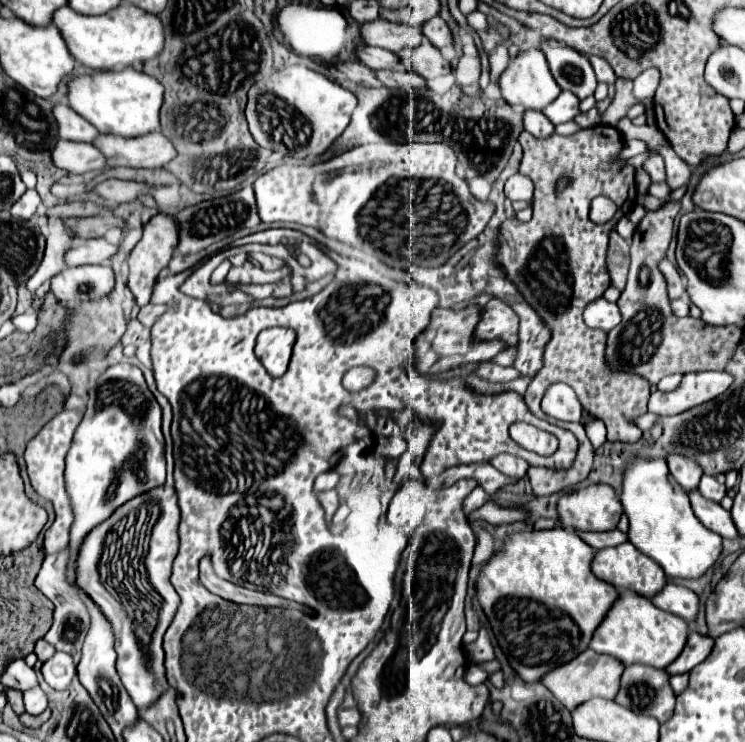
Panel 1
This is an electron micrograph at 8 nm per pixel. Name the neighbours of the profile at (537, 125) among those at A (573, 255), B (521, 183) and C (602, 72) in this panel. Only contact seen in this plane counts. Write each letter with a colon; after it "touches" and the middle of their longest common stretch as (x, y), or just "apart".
A: touches (538, 137)
B: apart
C: apart

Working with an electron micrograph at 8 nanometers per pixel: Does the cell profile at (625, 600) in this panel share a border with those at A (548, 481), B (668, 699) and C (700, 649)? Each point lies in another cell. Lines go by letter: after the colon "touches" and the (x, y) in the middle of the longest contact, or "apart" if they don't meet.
A: apart
B: touches (646, 664)
C: touches (680, 652)

